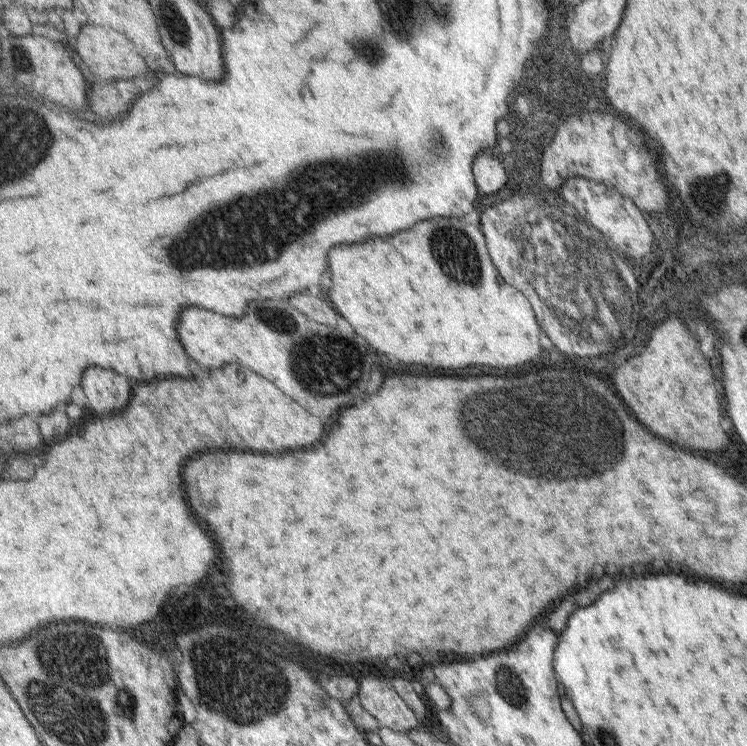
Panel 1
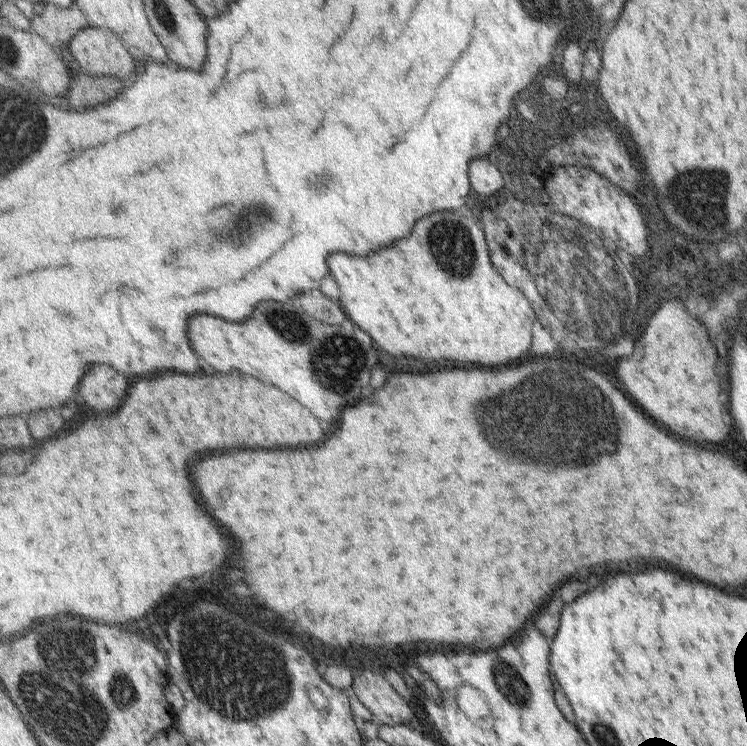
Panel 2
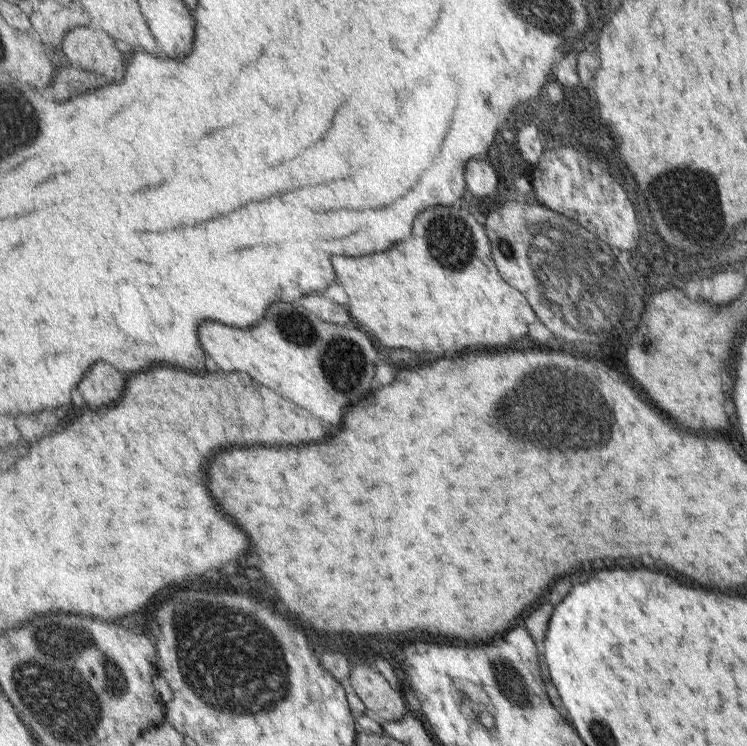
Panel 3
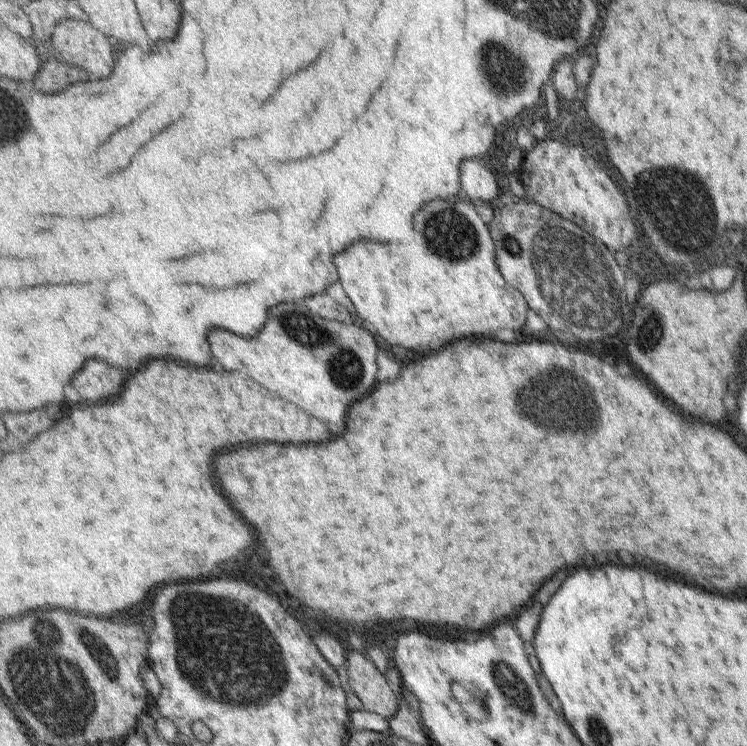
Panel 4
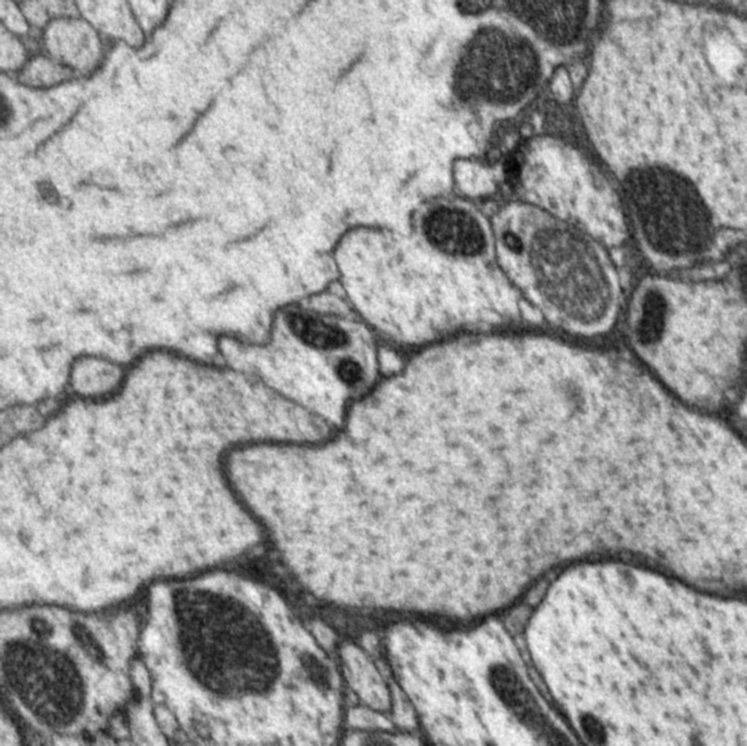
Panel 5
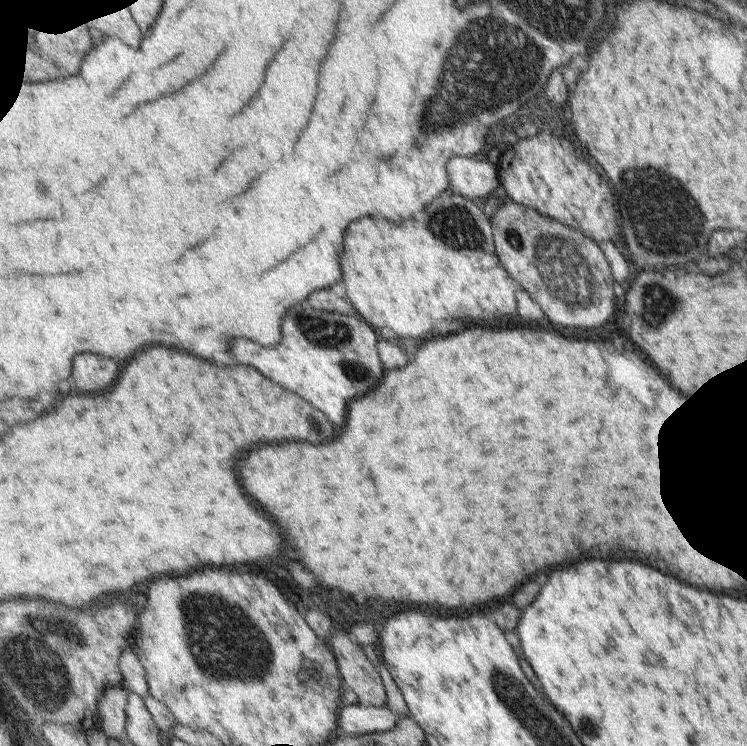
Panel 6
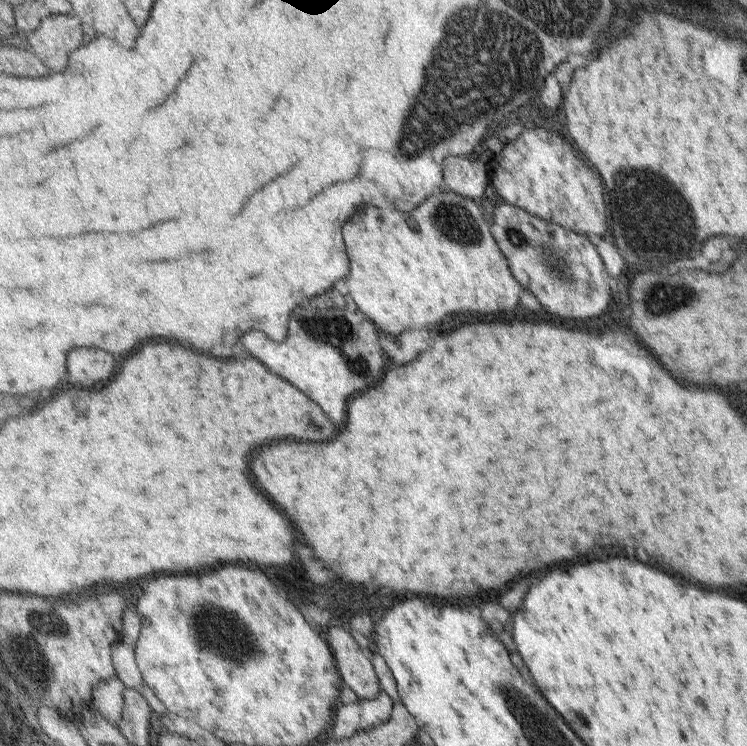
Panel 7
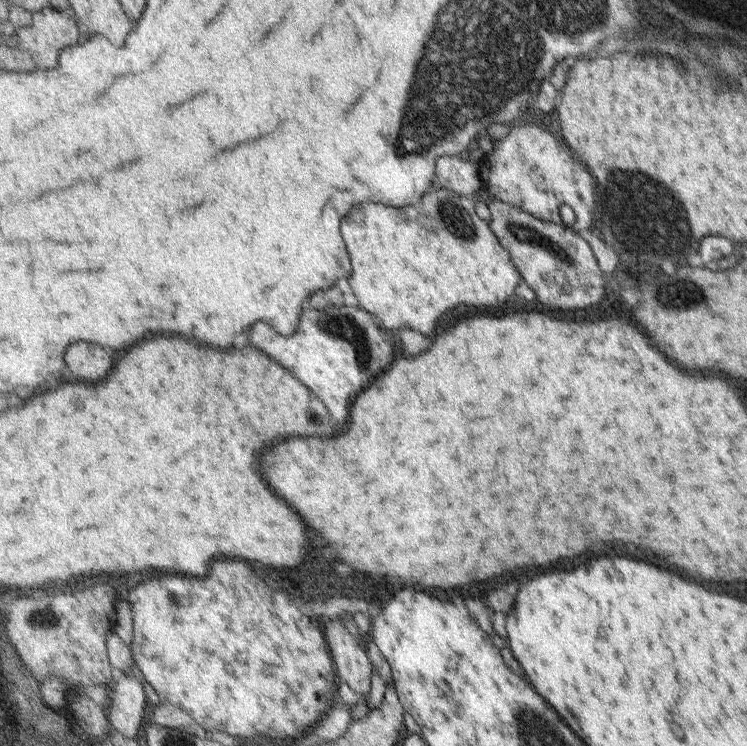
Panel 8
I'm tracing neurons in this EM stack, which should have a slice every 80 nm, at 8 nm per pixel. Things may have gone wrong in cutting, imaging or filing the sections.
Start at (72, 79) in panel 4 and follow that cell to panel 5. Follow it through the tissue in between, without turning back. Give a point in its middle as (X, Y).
(42, 72)

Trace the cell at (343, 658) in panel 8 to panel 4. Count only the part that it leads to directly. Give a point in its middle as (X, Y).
(364, 676)

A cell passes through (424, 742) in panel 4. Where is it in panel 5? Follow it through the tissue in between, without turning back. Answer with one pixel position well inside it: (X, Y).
(405, 715)

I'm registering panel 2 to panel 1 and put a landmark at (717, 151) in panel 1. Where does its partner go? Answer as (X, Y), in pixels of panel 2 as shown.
(717, 151)

